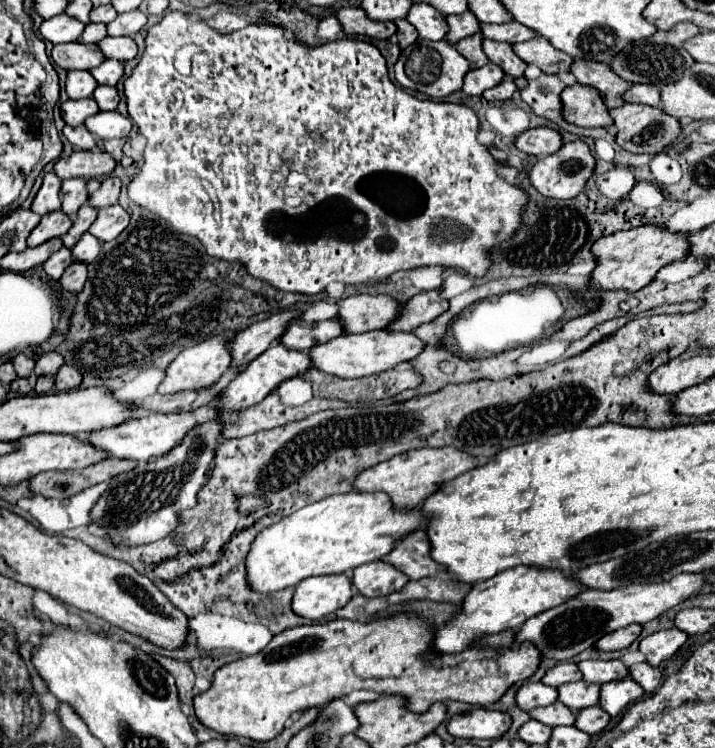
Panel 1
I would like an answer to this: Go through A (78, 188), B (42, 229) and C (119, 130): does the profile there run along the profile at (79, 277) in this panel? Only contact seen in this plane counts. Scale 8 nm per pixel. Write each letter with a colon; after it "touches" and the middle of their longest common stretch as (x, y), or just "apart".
A: apart
B: apart
C: apart

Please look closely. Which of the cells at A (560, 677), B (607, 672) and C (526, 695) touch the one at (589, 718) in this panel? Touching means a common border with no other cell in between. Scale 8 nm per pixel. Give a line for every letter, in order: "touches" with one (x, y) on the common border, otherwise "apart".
A: apart
B: apart
C: apart

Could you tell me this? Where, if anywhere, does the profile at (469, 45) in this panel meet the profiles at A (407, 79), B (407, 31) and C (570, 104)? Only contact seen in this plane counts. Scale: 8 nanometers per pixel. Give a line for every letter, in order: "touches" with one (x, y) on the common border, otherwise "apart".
A: touches (463, 56)
B: apart
C: apart

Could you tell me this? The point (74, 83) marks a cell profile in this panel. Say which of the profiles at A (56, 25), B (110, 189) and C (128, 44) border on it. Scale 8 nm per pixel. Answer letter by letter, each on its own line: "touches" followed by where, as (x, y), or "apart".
A: apart
B: apart
C: apart

